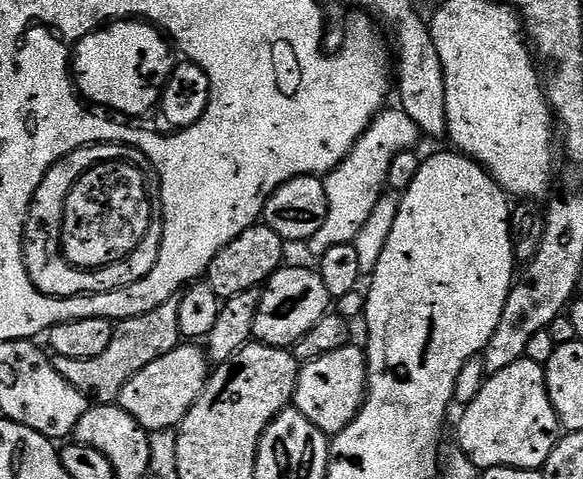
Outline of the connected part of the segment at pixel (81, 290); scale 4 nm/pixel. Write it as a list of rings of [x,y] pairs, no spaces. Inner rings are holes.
[[[155,222],[151,228],[151,236],[143,242],[141,250],[127,262],[123,268],[107,268],[107,270],[97,270],[91,264],[79,264],[75,262],[65,244],[65,230],[55,238],[53,250],[27,250],[27,265],[29,267],[29,278],[36,284],[37,289],[44,294],[50,294],[53,298],[74,298],[77,294],[102,294],[108,290],[118,290],[121,286],[129,286],[133,282],[143,280],[151,268],[159,260],[161,251],[161,241],[163,240],[163,223]],[[83,270],[93,270],[93,274],[79,274]]]

